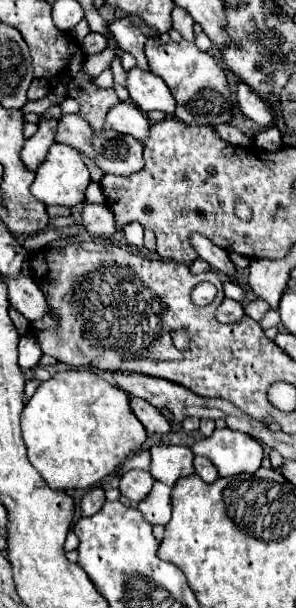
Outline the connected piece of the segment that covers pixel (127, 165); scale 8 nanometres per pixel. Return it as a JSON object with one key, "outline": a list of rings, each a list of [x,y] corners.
{"outline":[[[67,114],[61,116],[59,126],[57,126],[57,136],[55,140],[59,144],[69,144],[73,148],[77,148],[81,154],[89,156],[91,160],[95,160],[95,164],[105,172],[105,174],[117,174],[117,176],[129,176],[133,172],[139,172],[143,168],[143,146],[137,138],[133,136],[125,136],[119,134],[115,130],[101,130],[95,132],[83,118],[79,118],[77,114]]]}

